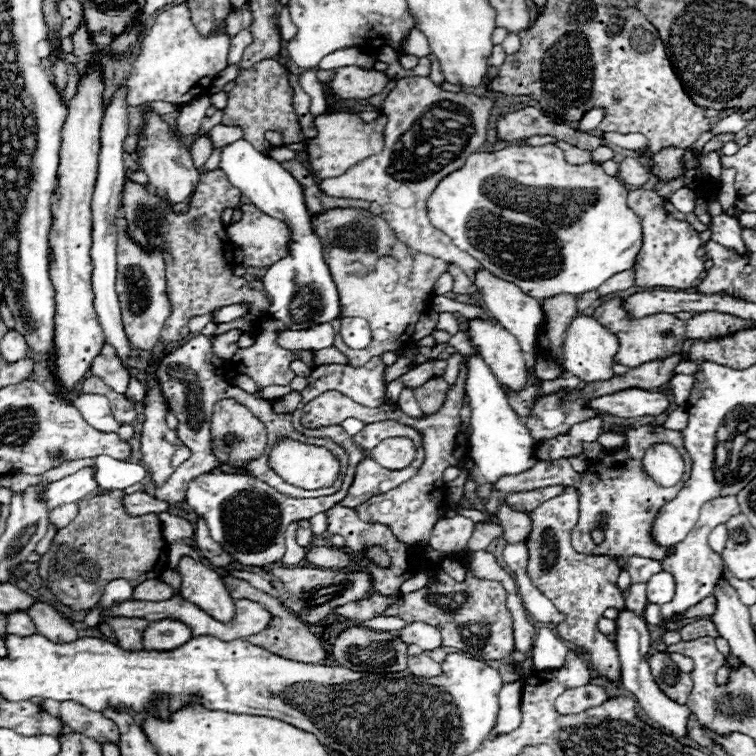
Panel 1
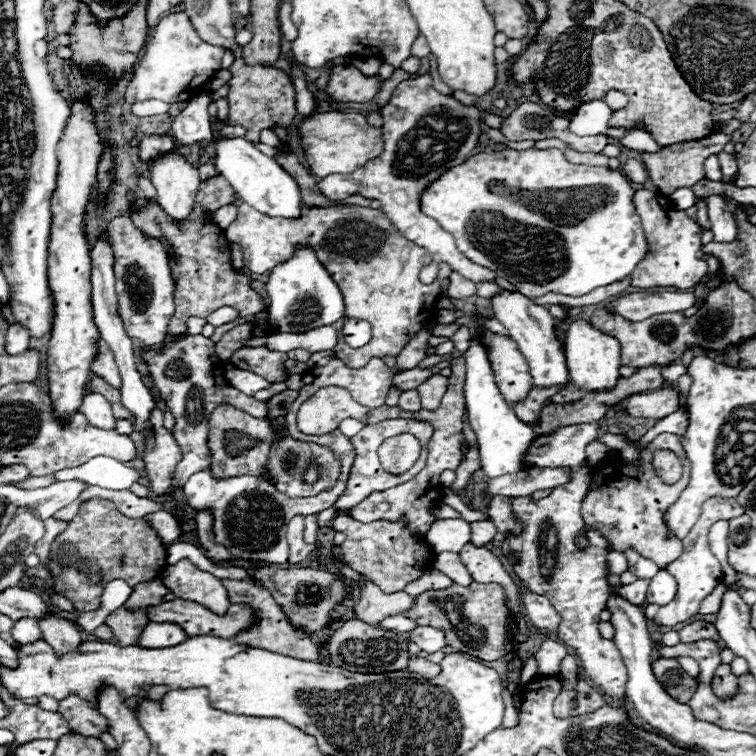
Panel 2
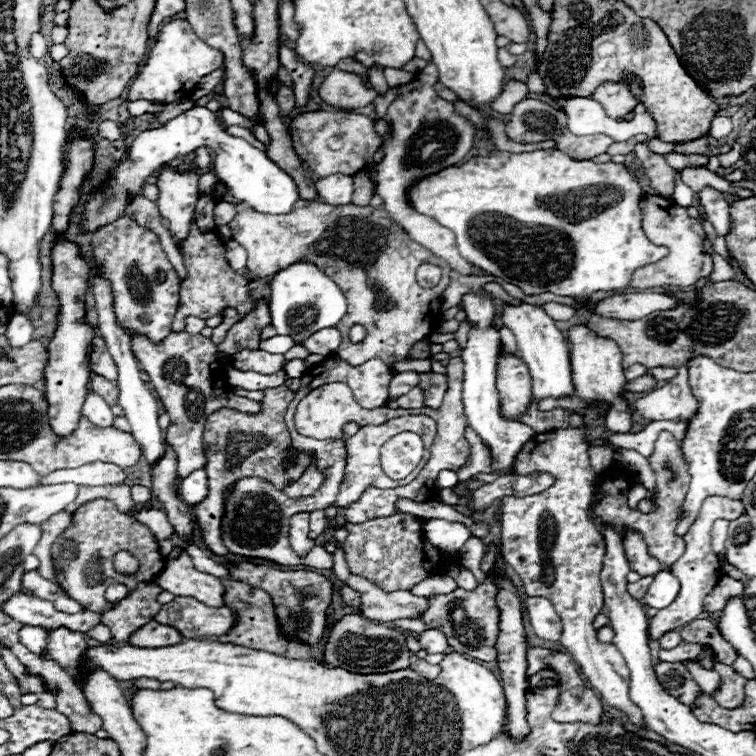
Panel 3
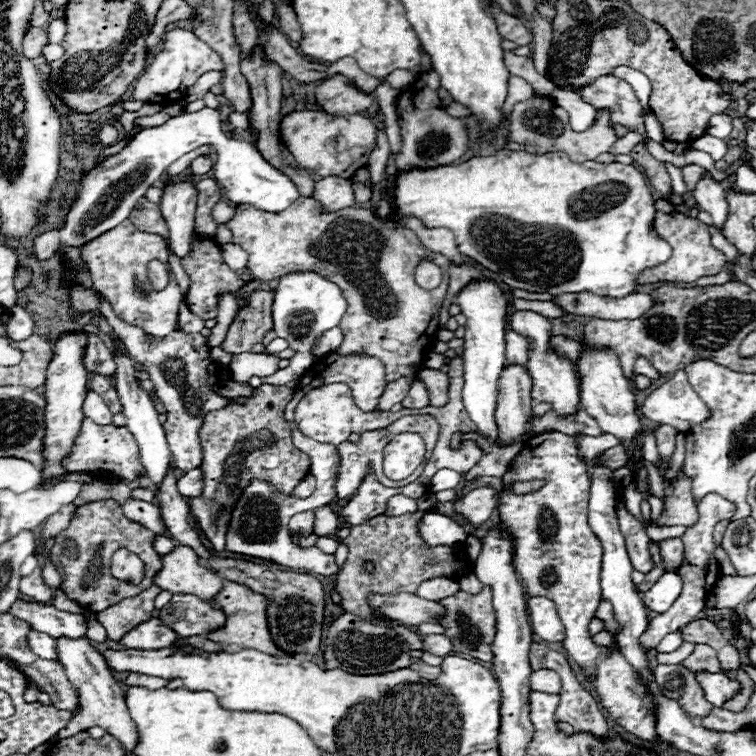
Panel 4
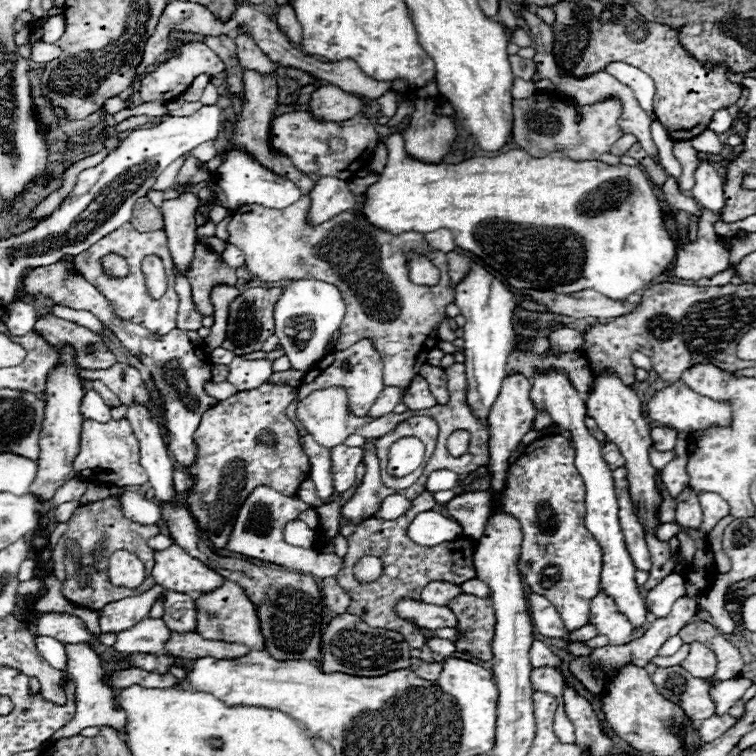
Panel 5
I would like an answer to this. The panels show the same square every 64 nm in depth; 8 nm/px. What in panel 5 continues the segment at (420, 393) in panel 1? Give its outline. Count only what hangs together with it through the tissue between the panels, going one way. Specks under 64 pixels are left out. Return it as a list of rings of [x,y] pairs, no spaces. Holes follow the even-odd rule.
[[[424,364],[418,374],[428,382],[428,388],[430,388],[432,396],[438,400],[438,404],[446,404],[450,398],[448,388],[446,388],[446,372],[442,368],[434,368],[434,366]]]

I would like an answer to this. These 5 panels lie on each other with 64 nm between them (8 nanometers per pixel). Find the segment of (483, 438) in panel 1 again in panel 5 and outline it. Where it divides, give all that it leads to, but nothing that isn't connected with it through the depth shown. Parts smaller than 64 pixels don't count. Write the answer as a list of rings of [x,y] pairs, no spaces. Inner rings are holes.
[[[472,262],[472,268],[468,276],[454,288],[456,300],[454,304],[460,308],[462,316],[466,318],[464,324],[464,366],[466,366],[466,378],[468,378],[468,390],[466,398],[470,404],[470,410],[482,424],[488,426],[488,414],[492,410],[494,400],[498,398],[502,378],[506,374],[506,358],[514,348],[514,324],[512,314],[516,308],[516,298],[512,292],[508,292],[506,284],[488,274],[482,266]]]

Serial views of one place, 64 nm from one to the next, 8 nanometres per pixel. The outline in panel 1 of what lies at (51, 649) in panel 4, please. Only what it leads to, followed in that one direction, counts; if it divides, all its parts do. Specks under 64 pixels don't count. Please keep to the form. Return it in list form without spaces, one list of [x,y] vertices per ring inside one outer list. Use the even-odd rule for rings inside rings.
[[[10,612],[10,614],[6,614],[6,618],[8,618],[8,632],[10,634],[18,634],[18,636],[36,634],[36,626],[26,612]]]

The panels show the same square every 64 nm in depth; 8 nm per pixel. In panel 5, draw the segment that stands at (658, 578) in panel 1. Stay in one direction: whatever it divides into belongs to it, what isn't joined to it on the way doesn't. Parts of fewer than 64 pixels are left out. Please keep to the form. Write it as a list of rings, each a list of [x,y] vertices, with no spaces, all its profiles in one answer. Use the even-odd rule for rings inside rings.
[[[672,572],[670,576],[666,576],[658,586],[654,586],[652,590],[648,590],[646,594],[646,608],[656,616],[656,618],[664,618],[668,616],[672,604],[684,596],[684,578],[676,572]]]

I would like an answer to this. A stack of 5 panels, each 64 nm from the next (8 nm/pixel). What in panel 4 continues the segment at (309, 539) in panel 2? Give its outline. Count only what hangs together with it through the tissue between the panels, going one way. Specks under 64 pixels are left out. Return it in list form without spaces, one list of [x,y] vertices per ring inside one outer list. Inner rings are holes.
[[[330,506],[314,510],[314,528],[312,534],[316,536],[332,536],[338,528],[338,516],[332,512]]]

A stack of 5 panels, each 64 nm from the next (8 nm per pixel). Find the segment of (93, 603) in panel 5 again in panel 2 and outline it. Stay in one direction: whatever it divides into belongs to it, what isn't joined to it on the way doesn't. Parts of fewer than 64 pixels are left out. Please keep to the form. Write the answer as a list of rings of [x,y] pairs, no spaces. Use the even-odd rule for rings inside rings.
[[[92,498],[80,504],[80,510],[76,514],[76,518],[68,524],[68,528],[56,536],[56,540],[52,542],[52,550],[50,550],[50,562],[48,562],[48,572],[52,574],[54,582],[52,588],[56,590],[56,594],[66,596],[76,610],[80,612],[88,612],[88,610],[96,610],[100,606],[100,596],[104,586],[110,580],[122,578],[126,580],[130,586],[136,586],[140,582],[146,580],[154,580],[158,578],[164,570],[166,570],[166,546],[162,544],[162,540],[158,538],[156,530],[144,520],[144,518],[126,518],[112,500],[104,500],[104,498]]]

